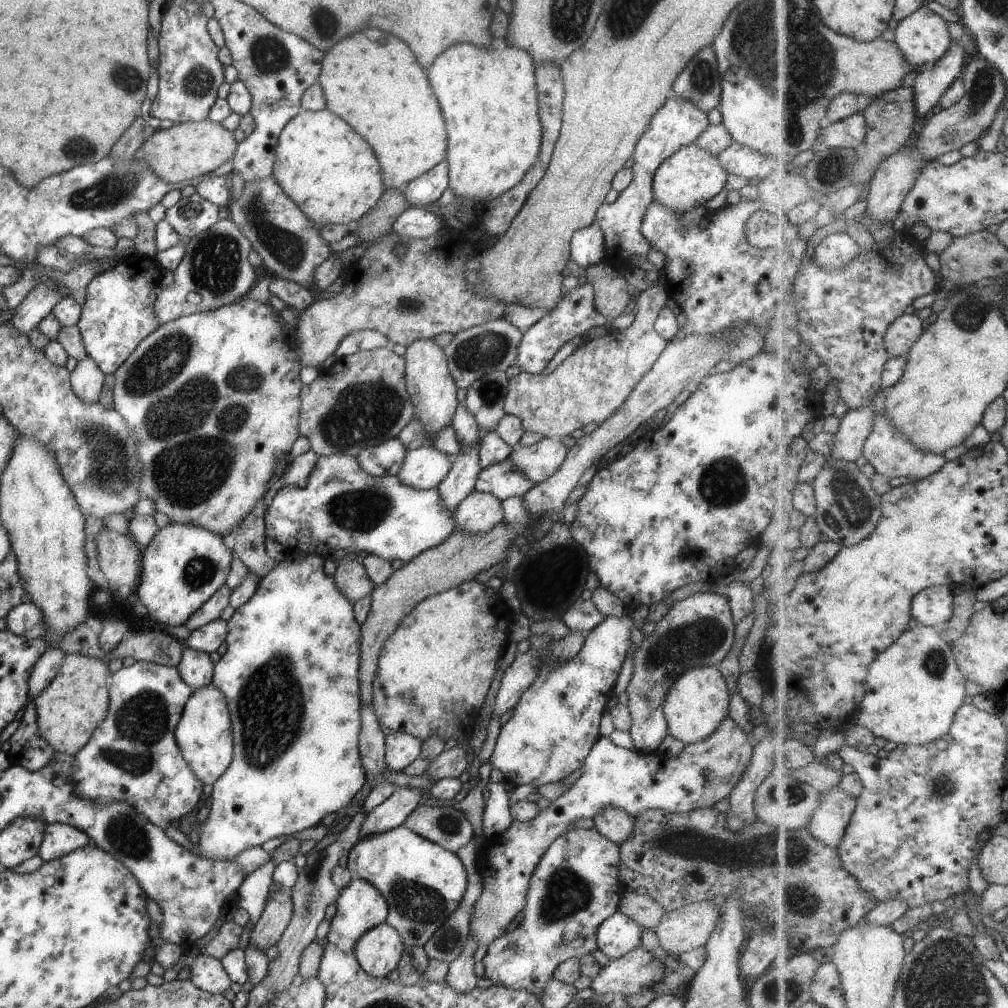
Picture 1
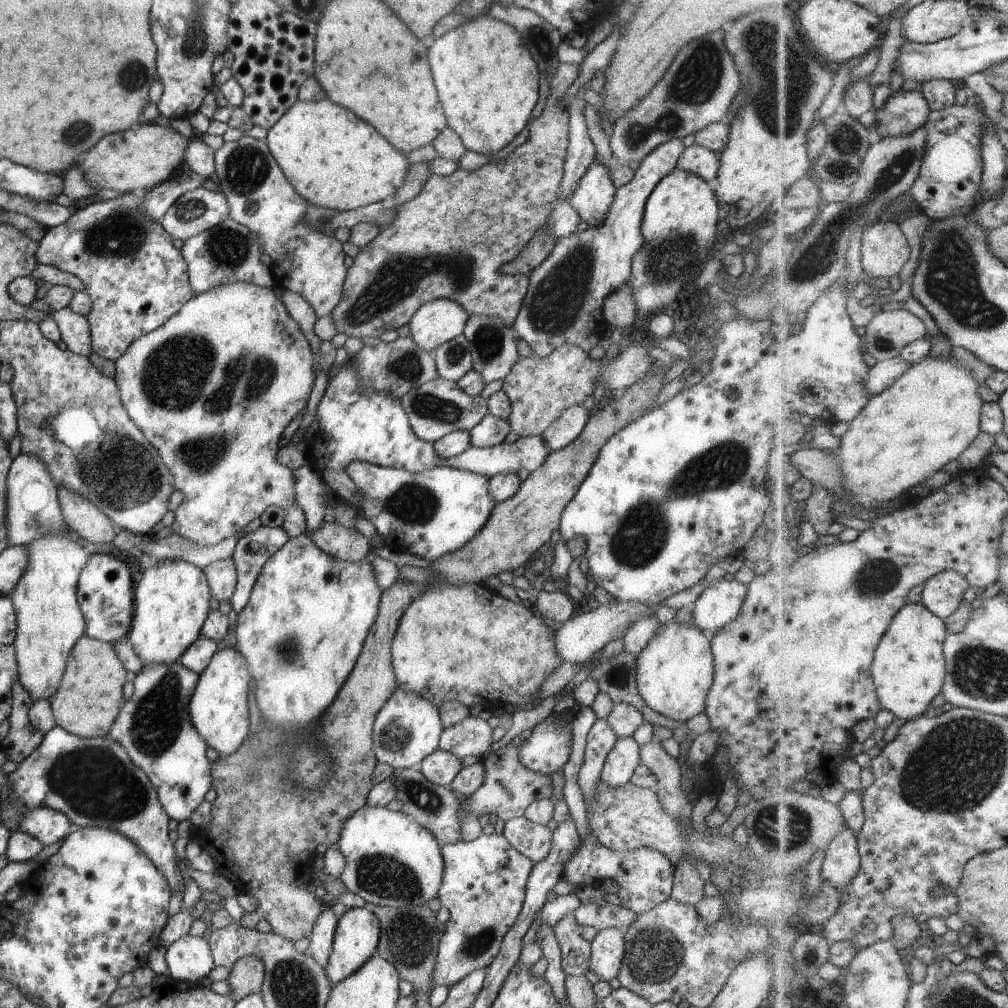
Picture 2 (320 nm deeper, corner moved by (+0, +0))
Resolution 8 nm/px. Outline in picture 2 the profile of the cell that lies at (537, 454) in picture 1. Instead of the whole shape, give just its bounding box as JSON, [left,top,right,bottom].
[540,404,588,451]

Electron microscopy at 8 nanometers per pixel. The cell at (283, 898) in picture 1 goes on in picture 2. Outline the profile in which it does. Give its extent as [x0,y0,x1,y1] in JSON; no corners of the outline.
[225,955,264,1002]

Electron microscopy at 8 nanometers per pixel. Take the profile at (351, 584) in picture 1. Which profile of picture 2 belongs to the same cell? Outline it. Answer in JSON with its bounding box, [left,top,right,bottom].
[303,521,370,561]

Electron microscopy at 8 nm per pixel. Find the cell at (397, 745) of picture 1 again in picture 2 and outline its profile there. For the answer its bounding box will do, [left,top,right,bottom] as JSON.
[371,687,442,770]

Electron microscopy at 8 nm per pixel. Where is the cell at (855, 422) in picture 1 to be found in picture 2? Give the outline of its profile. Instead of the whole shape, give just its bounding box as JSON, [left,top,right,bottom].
[866,356,913,398]

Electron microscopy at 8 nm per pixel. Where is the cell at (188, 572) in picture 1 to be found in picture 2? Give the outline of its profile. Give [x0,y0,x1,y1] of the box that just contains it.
[125,559,212,665]

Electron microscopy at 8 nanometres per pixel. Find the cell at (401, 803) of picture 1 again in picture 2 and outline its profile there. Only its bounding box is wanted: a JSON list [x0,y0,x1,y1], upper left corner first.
[416,749,461,787]

